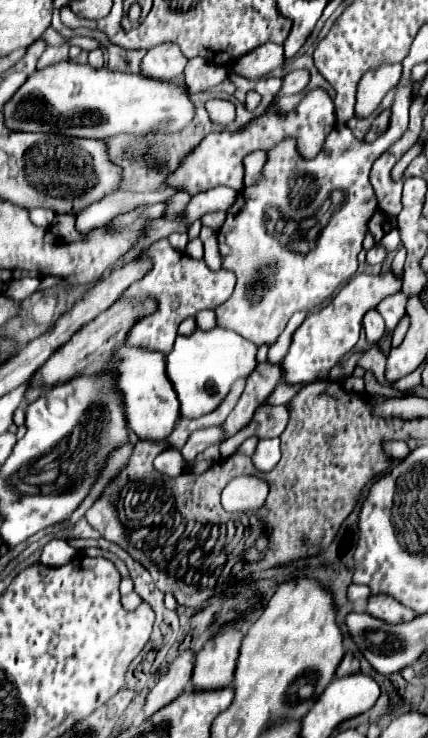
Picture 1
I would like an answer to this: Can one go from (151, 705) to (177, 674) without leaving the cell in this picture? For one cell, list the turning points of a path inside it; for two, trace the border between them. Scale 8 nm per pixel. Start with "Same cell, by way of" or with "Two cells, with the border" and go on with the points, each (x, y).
Same cell, by way of (160, 692)

